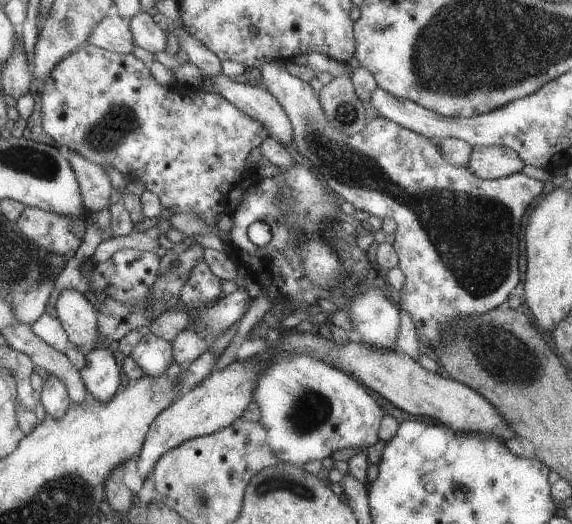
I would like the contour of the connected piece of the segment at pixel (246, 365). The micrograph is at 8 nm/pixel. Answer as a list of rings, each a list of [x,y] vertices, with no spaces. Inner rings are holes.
[[[251,359],[233,361],[223,369],[208,374],[198,385],[160,411],[150,424],[144,443],[138,451],[136,471],[140,479],[144,481],[146,477],[150,477],[155,461],[172,447],[180,445],[182,441],[214,433],[240,418],[240,414],[252,400],[252,389],[260,369],[260,363],[254,363]]]

